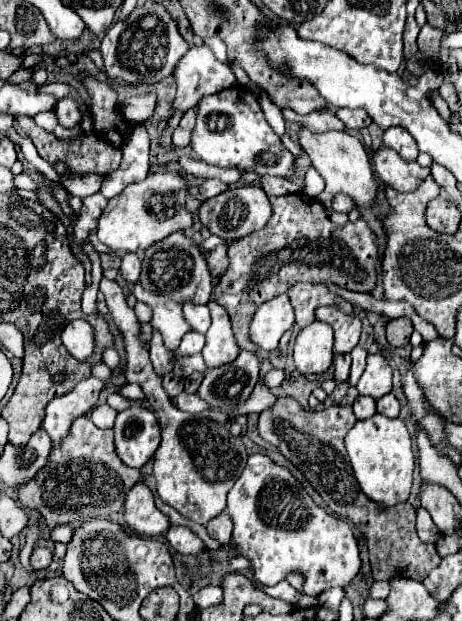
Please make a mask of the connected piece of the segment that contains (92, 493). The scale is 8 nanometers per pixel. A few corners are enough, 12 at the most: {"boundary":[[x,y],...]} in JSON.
{"boundary":[[79,417],[17,489],[49,531],[115,517],[143,479]]}

